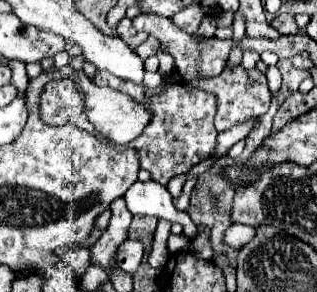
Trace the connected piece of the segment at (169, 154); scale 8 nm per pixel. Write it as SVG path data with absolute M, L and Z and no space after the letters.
M97 71L93 81L99 87L115 87L127 95L133 95L133 99L145 103L151 111L151 121L145 127L141 139L135 139L129 147L139 151L141 169L149 171L153 181L167 185L173 177L187 173L191 167L215 153L217 131L213 127L213 117L217 111L217 99L213 93L195 89L187 81L173 79L167 87L161 89L159 95L147 97L147 87L143 83L119 79L109 71Z

